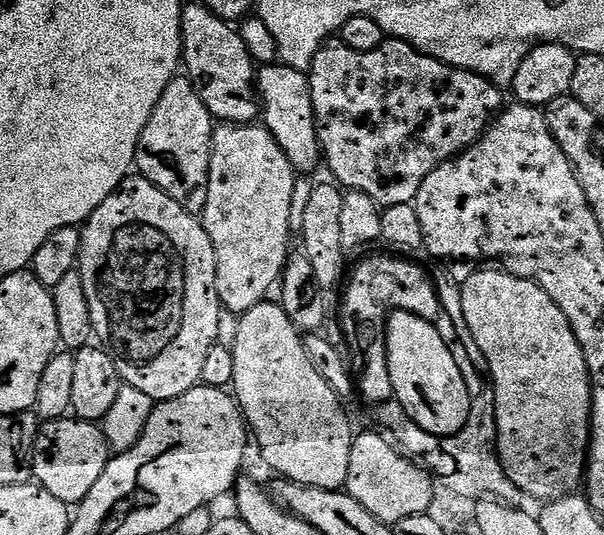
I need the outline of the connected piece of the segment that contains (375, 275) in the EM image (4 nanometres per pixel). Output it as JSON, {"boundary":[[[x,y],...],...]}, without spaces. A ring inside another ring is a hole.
{"boundary":[[[374,256],[362,261],[354,270],[344,292],[340,308],[340,322],[345,336],[364,356],[362,368],[357,373],[356,385],[359,397],[372,406],[385,404],[393,399],[393,382],[390,380],[388,351],[385,334],[388,318],[392,312],[408,312],[430,321],[441,315],[440,299],[437,298],[435,283],[416,264],[406,258]]]}

